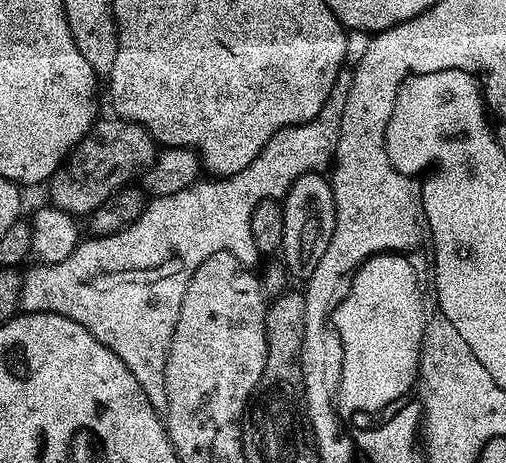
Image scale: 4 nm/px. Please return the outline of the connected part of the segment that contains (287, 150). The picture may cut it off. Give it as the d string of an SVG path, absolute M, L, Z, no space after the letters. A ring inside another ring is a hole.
M343 67L337 74L337 82L327 99L327 105L309 122L294 124L292 128L283 128L245 166L245 170L237 170L237 174L226 178L203 178L191 188L181 190L178 194L157 196L147 201L147 209L125 230L108 236L95 236L91 240L84 239L65 258L65 262L56 264L36 263L35 268L25 272L23 288L19 291L19 308L23 312L52 312L65 318L73 318L101 346L113 350L125 366L129 366L129 374L141 382L141 390L145 390L145 398L159 413L167 411L167 387L165 386L165 366L167 355L173 342L173 334L177 326L177 318L181 314L181 302L185 298L185 290L201 262L218 252L228 252L244 266L255 266L261 260L261 253L253 242L251 219L253 210L262 200L279 200L297 182L299 176L310 172L322 173L332 167L339 141L339 123L345 110L345 102L349 98L349 90L353 86L352 69Z

